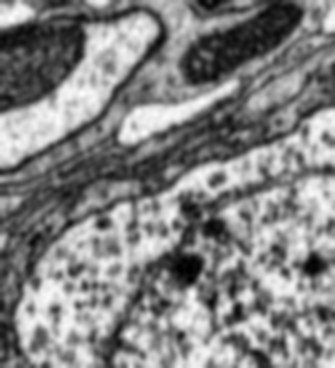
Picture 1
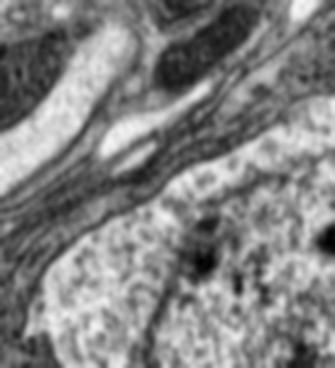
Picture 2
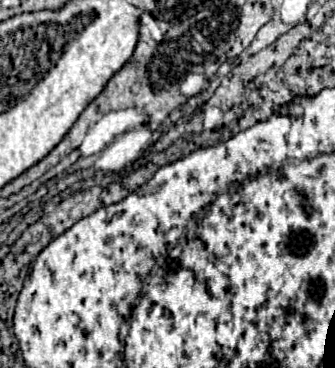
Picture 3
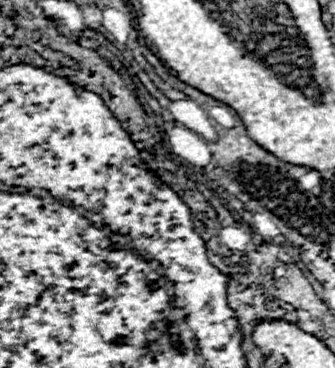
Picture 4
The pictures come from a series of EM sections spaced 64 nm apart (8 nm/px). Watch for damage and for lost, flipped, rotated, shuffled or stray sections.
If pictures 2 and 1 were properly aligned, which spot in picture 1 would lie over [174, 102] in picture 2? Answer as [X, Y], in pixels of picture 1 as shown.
[196, 99]

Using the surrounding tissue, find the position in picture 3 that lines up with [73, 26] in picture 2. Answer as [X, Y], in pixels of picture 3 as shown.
[67, 15]

